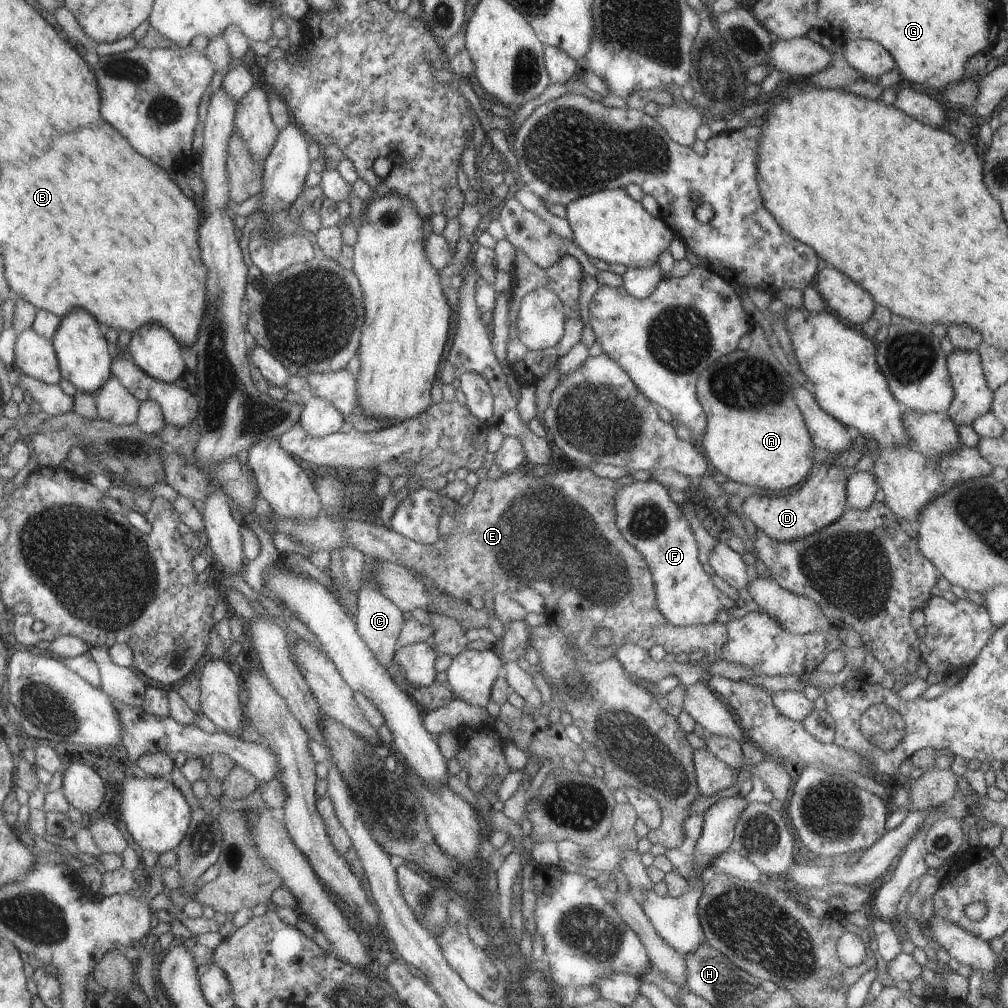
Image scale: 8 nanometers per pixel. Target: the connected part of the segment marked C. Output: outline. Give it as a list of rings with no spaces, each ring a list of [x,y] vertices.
[[[368,581],[356,592],[356,613],[354,622],[359,636],[370,648],[371,654],[378,663],[387,671],[392,666],[392,658],[397,649],[396,640],[400,633],[401,625],[404,623],[403,614],[386,596],[374,586],[374,581]]]

